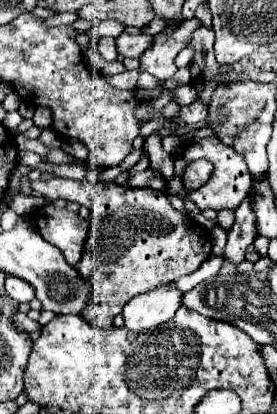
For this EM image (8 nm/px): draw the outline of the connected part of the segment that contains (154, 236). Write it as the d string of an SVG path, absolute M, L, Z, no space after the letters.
M53 177L51 181L33 181L31 189L51 201L67 199L91 205L93 209L87 249L77 269L93 283L93 293L83 317L97 329L113 327L115 315L119 315L123 305L135 295L147 293L163 283L177 281L183 275L191 275L211 255L211 233L203 227L199 229L191 217L177 211L163 191L103 181L71 181L61 177Z

